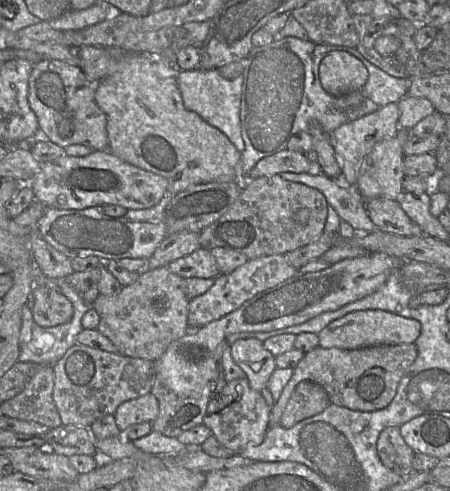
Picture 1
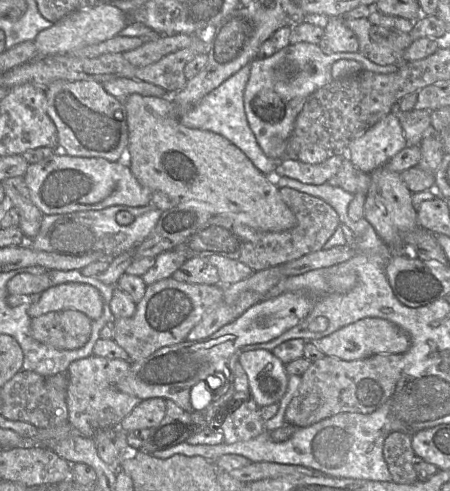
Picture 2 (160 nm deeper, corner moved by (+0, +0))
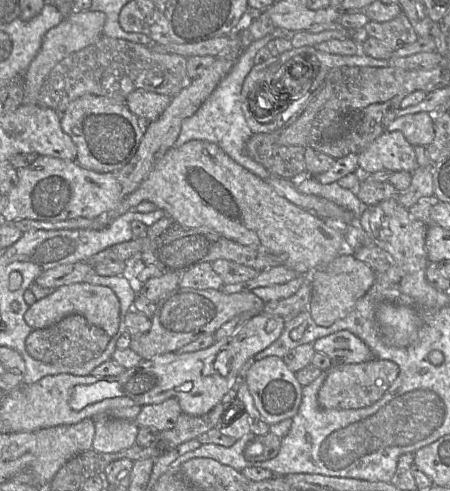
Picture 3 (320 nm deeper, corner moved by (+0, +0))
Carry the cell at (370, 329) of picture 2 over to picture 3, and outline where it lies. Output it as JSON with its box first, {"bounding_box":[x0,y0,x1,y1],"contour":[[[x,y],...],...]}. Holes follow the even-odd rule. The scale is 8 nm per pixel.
{"bounding_box":[312,330,374,364],"contour":[[[340,330],[312,344],[318,353],[328,356],[333,364],[357,364],[374,358],[369,347],[348,330]]]}

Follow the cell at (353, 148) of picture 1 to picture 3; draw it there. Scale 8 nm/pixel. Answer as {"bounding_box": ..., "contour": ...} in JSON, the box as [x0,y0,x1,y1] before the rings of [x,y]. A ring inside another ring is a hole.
{"bounding_box":[357,131,419,175],"contour":[[[385,131],[357,155],[361,175],[370,175],[380,170],[412,173],[419,167],[414,147],[399,131]]]}

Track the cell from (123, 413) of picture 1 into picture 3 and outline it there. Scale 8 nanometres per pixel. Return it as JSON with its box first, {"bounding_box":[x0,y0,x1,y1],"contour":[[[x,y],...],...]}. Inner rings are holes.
{"bounding_box":[134,398,181,432],"contour":[[[170,398],[160,404],[141,406],[141,411],[134,422],[139,428],[156,429],[161,432],[172,429],[181,414],[178,401]]]}

